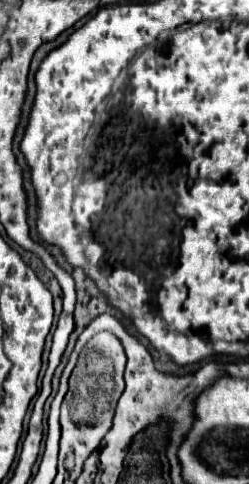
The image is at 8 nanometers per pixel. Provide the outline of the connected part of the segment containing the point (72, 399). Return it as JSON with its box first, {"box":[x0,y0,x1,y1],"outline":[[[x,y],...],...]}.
{"box":[61,332,125,442],"outline":[[[101,332],[93,336],[87,342],[87,346],[81,350],[77,366],[69,378],[69,392],[65,394],[65,400],[61,406],[61,428],[63,430],[99,430],[99,442],[101,442],[103,436],[111,430],[115,406],[125,388],[123,368],[125,368],[125,352],[121,342],[109,332]]]}

